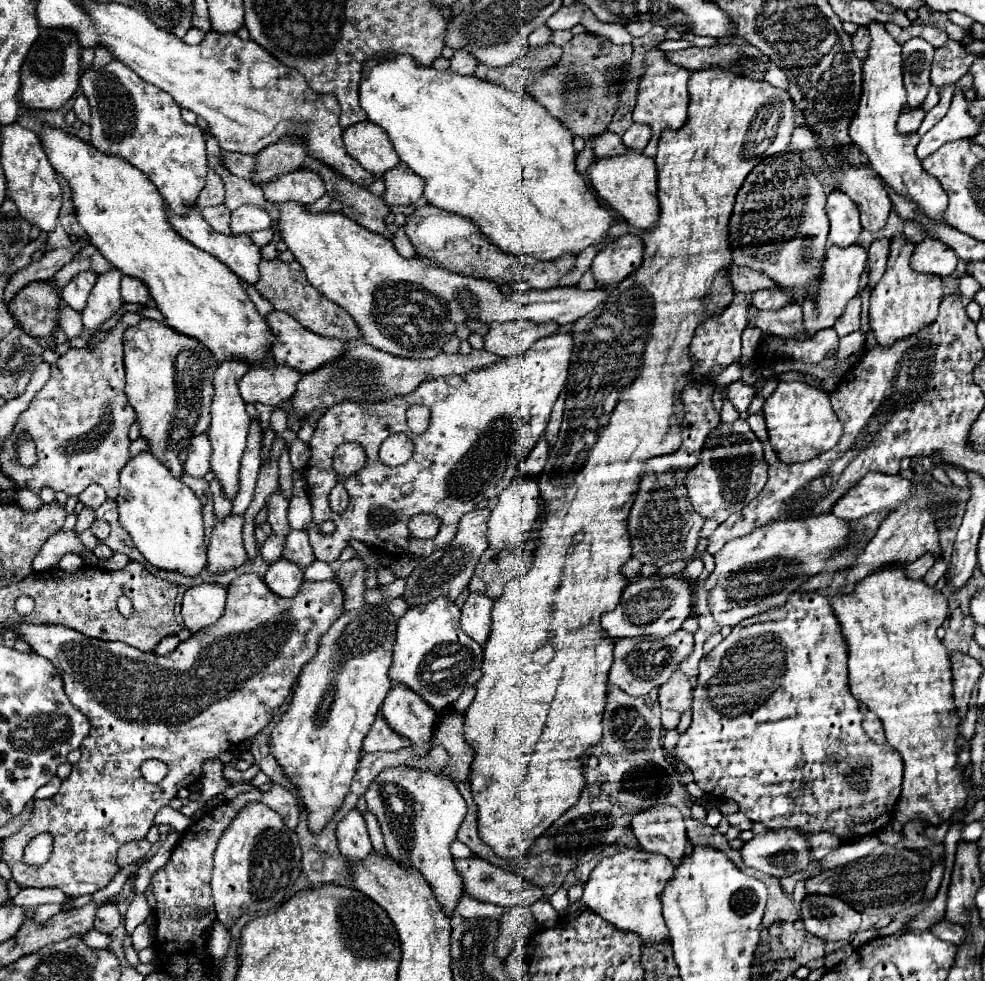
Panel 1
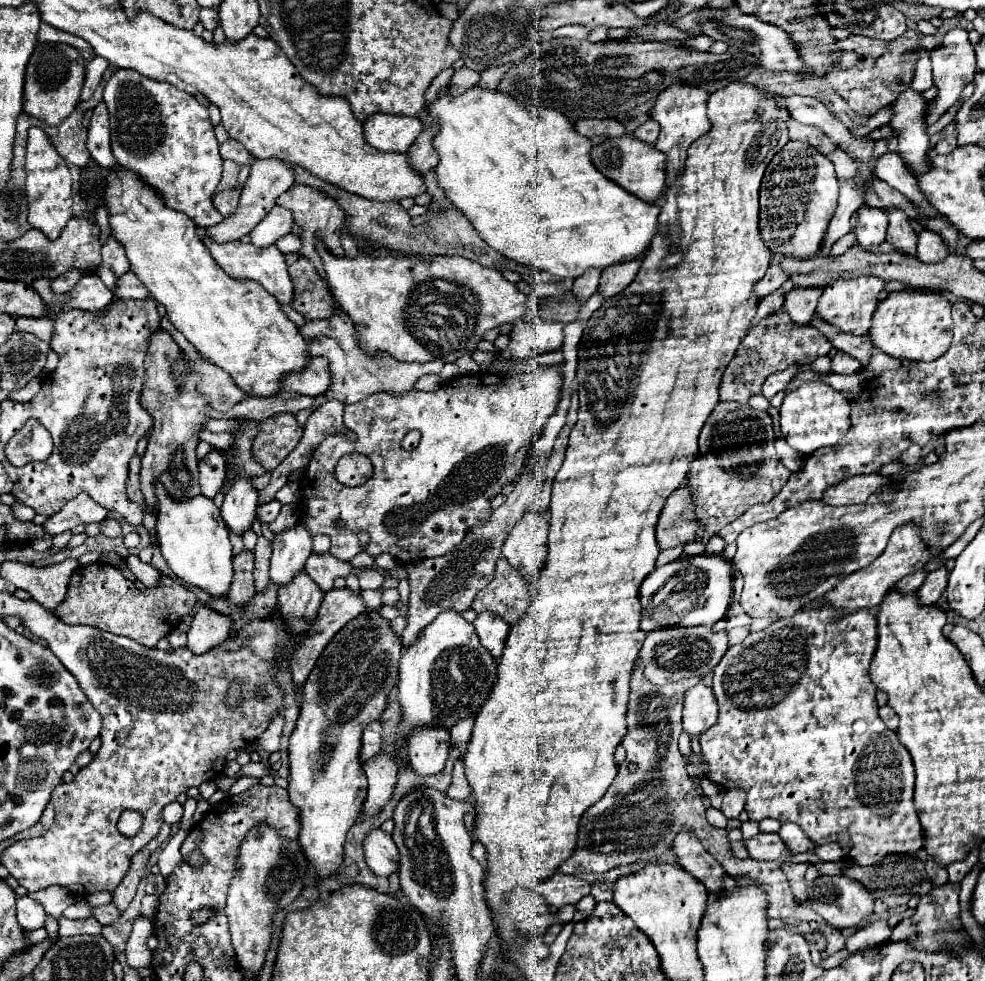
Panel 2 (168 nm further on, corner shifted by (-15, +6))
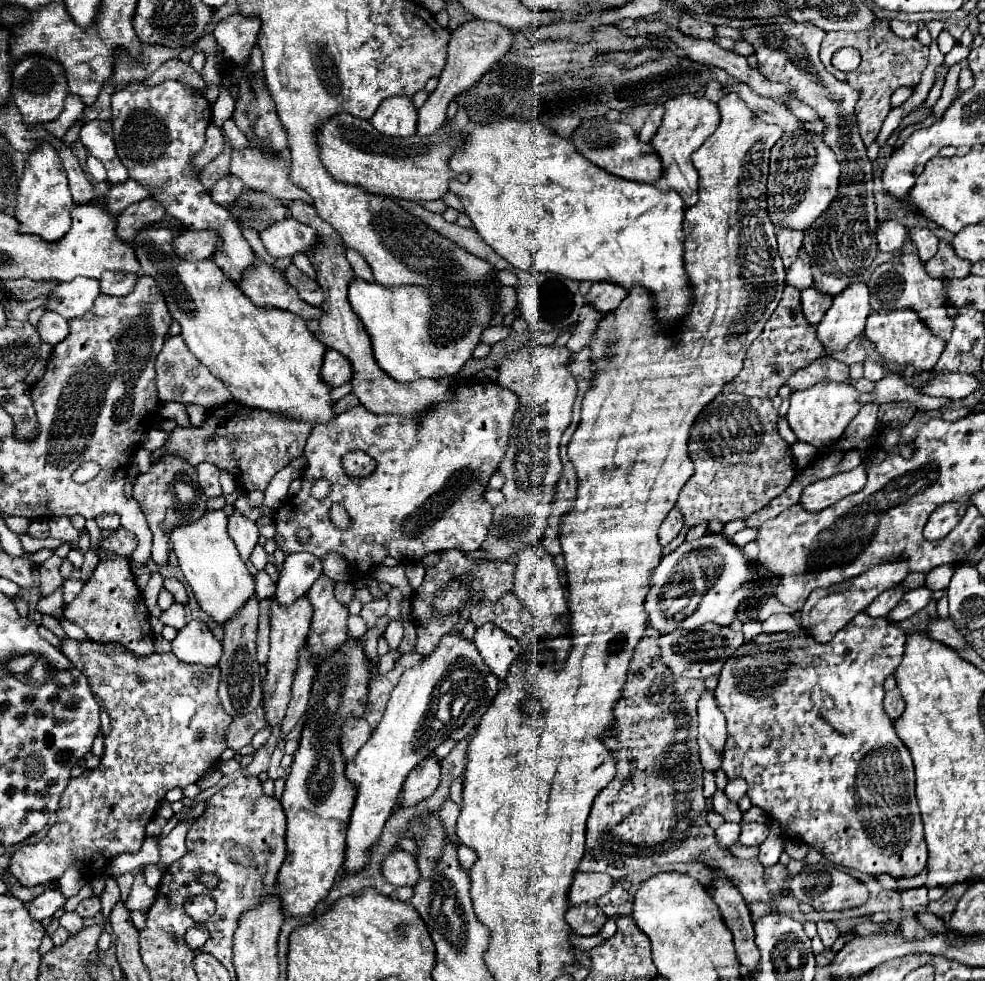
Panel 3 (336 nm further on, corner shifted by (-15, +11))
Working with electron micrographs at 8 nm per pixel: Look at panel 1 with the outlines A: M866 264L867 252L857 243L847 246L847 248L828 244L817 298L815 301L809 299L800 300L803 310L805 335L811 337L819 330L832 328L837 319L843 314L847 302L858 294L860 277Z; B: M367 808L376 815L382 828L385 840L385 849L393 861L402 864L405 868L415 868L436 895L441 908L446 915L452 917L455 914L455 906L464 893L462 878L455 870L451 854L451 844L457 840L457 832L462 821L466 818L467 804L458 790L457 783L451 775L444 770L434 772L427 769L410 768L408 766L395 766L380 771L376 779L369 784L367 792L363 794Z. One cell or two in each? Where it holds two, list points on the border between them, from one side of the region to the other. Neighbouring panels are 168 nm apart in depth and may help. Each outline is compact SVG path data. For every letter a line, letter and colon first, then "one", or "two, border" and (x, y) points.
A: one
B: one

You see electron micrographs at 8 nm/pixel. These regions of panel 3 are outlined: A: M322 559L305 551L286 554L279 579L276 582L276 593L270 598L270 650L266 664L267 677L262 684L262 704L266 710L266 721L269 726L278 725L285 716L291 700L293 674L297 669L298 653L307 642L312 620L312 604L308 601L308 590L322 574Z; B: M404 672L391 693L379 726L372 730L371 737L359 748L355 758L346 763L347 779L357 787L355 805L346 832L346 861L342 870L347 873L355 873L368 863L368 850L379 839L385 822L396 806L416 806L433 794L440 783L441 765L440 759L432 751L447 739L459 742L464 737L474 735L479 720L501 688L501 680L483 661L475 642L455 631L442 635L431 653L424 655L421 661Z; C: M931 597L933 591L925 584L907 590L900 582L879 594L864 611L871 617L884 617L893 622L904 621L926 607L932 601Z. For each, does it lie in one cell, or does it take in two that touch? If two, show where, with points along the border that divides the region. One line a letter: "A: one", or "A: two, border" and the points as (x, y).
A: two, border (307, 594), (301, 594), (285, 605), (280, 604), (274, 596)
B: two, border (431, 754), (428, 754), (404, 779), (398, 801), (399, 804)
C: two, border (907, 590), (902, 595), (901, 600), (888, 613), (888, 617)

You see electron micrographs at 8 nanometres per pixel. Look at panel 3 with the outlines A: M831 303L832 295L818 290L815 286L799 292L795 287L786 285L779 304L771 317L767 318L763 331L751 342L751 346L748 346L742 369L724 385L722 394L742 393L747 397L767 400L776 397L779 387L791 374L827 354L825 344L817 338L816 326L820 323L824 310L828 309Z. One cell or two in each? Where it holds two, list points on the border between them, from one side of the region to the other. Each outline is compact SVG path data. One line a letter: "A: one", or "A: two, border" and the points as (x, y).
A: two, border (800, 292), (799, 303), (803, 316), (806, 320), (816, 325)

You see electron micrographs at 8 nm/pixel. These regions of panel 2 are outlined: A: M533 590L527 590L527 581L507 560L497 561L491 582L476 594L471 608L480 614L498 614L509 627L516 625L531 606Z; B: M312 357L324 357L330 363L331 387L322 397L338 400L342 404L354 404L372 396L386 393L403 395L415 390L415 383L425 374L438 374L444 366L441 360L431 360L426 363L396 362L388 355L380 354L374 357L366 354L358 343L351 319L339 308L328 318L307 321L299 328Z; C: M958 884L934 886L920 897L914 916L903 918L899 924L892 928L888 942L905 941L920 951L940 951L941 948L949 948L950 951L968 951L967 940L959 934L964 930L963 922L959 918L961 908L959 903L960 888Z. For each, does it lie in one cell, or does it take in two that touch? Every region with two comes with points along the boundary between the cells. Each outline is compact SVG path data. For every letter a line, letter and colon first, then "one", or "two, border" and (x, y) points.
A: one
B: one
C: one

